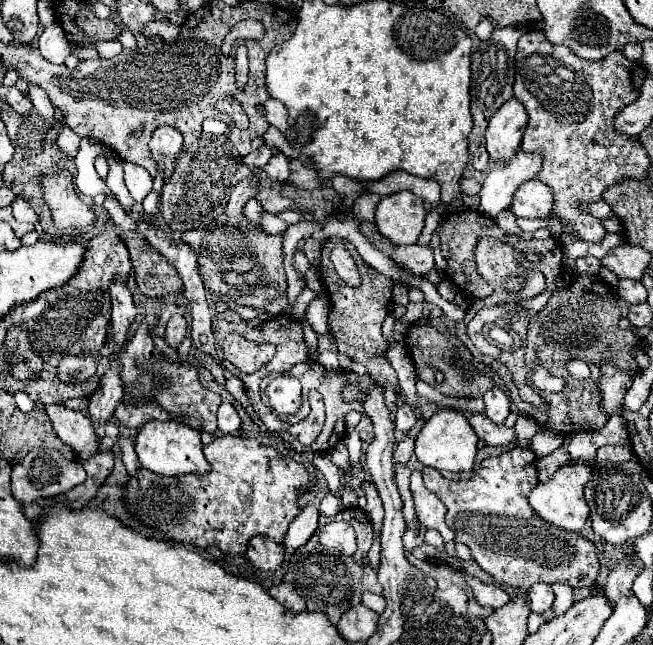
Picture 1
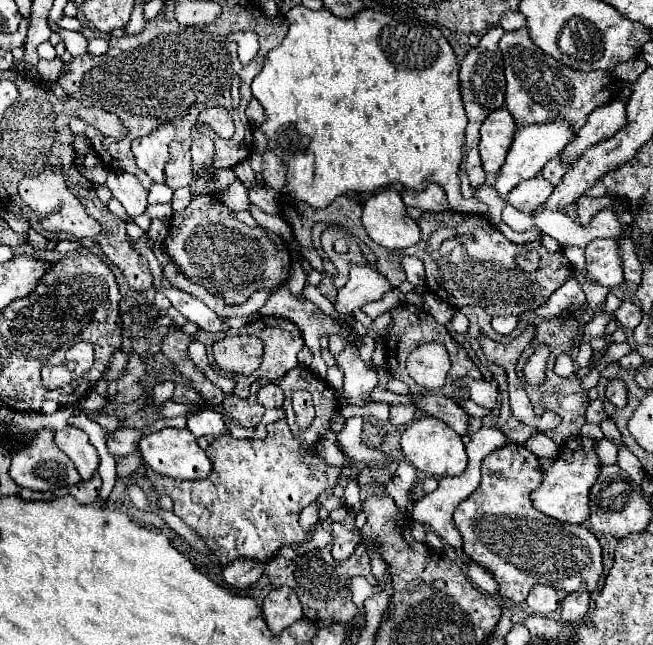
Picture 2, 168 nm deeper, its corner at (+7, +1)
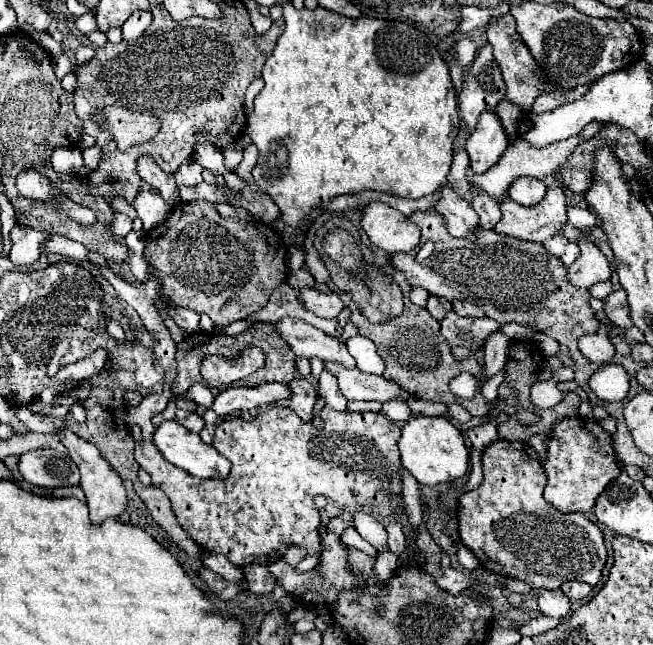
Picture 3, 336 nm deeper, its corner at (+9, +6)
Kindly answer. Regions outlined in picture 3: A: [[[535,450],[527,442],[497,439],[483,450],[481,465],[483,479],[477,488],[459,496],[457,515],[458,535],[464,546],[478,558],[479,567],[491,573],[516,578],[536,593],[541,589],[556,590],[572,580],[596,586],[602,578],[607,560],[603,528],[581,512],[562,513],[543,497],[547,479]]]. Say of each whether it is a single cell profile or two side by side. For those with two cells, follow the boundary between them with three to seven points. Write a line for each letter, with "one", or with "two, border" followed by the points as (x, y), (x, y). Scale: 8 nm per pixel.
A: one

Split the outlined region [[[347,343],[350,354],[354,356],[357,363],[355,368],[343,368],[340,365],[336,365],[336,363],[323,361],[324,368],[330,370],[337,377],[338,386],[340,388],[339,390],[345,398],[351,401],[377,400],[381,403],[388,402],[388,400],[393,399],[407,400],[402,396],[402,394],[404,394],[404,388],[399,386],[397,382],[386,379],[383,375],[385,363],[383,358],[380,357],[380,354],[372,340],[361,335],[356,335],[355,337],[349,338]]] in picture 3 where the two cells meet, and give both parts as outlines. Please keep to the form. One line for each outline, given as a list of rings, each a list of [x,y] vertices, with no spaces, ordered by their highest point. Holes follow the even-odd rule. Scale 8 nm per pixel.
[[[356,335],[349,338],[347,343],[350,354],[356,360],[356,367],[361,372],[383,375],[385,363],[372,340],[361,335]]]
[[[323,361],[323,363],[324,368],[337,377],[339,390],[348,400],[377,400],[381,403],[393,399],[407,400],[402,396],[404,388],[397,382],[386,379],[384,375],[364,373],[357,367],[343,368],[330,361]]]

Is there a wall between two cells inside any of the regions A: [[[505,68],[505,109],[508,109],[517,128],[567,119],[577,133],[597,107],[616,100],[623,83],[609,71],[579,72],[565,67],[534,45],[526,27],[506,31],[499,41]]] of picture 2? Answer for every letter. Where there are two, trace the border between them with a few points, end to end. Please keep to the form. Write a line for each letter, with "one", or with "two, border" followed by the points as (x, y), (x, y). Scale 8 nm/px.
A: one

